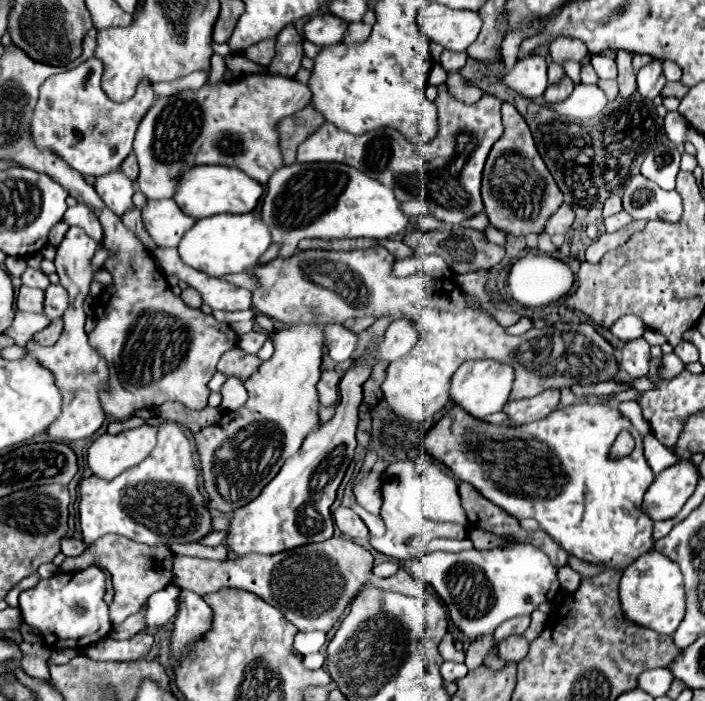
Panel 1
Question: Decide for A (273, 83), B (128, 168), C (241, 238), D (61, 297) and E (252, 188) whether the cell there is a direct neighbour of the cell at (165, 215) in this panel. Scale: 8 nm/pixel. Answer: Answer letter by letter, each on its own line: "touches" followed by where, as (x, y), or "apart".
A: touches (159, 198)
B: apart
C: touches (185, 232)
D: apart
E: touches (182, 210)

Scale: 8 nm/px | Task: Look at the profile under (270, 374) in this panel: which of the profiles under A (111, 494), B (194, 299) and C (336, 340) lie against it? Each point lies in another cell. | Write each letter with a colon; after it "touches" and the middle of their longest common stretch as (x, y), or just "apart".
A: touches (195, 458)
B: apart
C: touches (323, 337)

